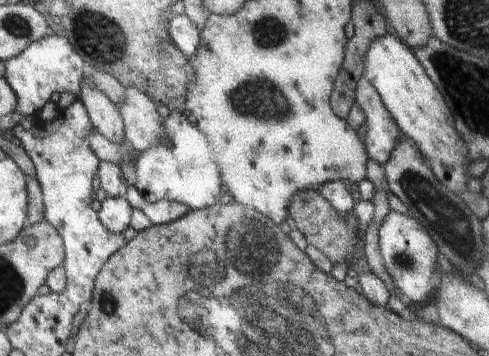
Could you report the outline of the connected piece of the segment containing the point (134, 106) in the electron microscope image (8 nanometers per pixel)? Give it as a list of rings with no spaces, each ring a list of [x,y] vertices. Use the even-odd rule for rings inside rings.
[[[138,87],[127,88],[126,102],[123,105],[119,105],[127,126],[127,140],[142,153],[161,145],[167,140],[166,118],[162,117],[162,114],[158,112],[156,105],[155,100]]]

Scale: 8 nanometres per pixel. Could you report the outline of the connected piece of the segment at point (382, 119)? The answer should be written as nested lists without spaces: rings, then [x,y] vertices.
[[[364,76],[357,81],[355,102],[361,106],[368,122],[368,131],[365,132],[364,146],[370,159],[383,165],[391,153],[395,142],[402,135],[395,120],[386,110],[378,91]]]

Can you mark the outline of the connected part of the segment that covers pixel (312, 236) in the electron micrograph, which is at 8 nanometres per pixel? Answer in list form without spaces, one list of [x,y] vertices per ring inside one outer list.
[[[303,190],[292,195],[289,206],[290,222],[294,228],[298,228],[308,245],[315,246],[323,252],[334,264],[347,262],[355,264],[362,257],[360,227],[354,212],[340,214],[318,191]]]

